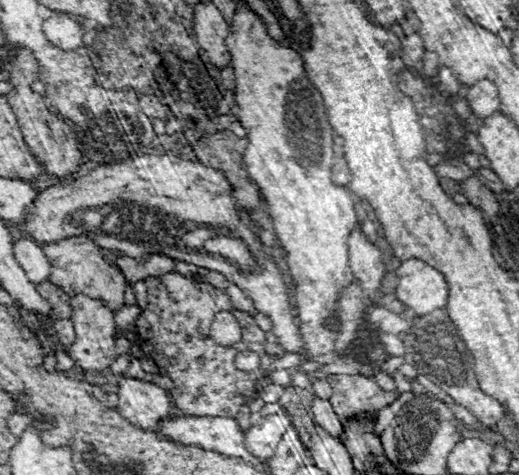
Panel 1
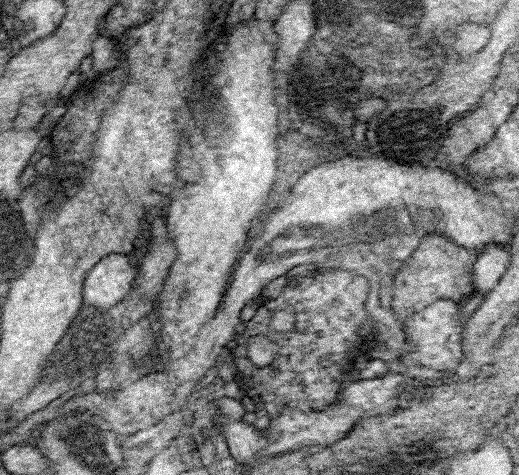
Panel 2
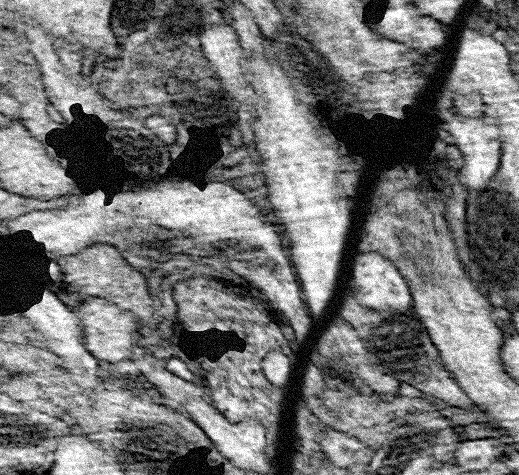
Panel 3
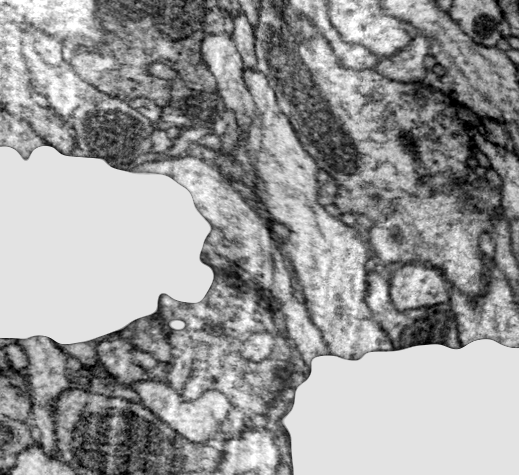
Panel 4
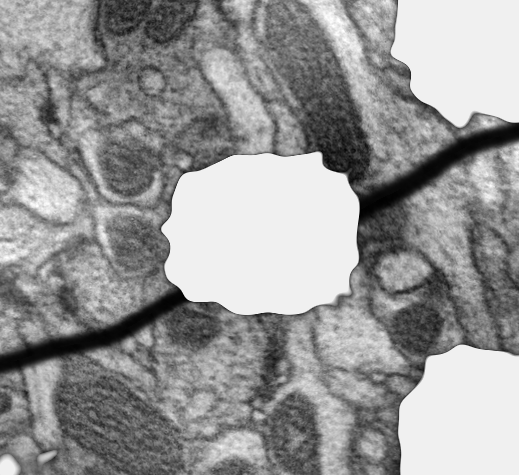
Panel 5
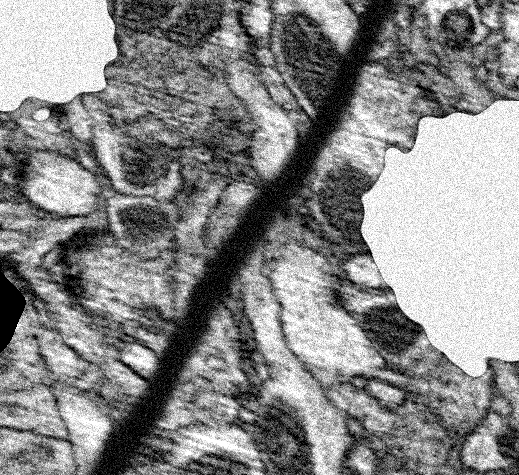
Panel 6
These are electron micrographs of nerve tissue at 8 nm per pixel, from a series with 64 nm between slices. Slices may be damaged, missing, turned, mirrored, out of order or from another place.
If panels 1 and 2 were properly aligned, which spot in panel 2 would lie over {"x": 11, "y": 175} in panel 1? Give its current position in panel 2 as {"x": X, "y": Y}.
{"x": 504, "y": 169}

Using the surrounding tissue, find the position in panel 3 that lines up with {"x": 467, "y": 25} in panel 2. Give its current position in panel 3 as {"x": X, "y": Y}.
{"x": 74, "y": 35}

